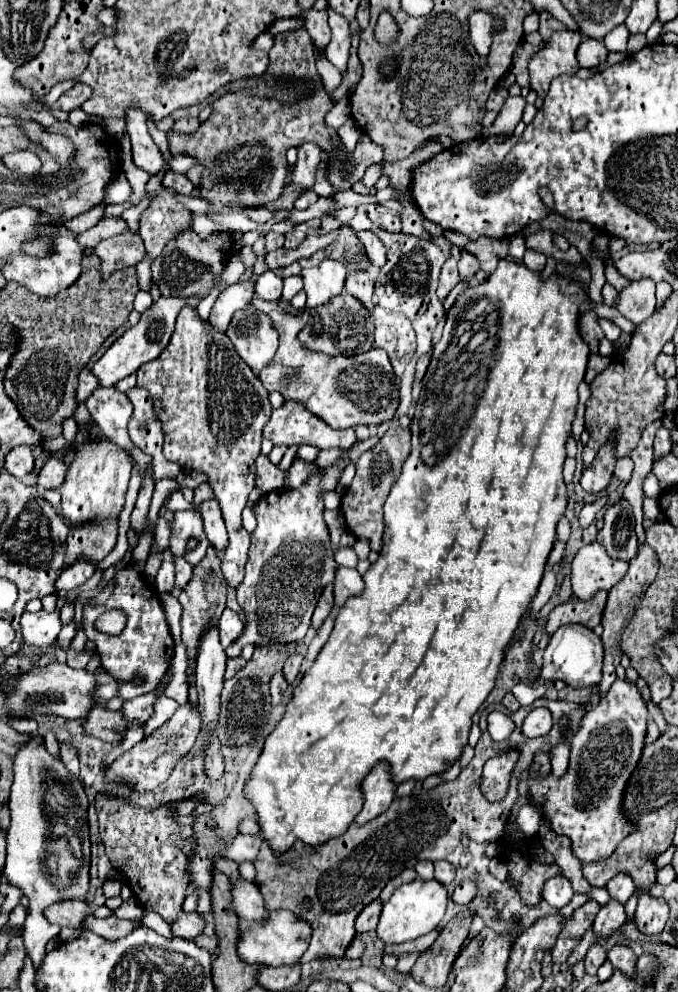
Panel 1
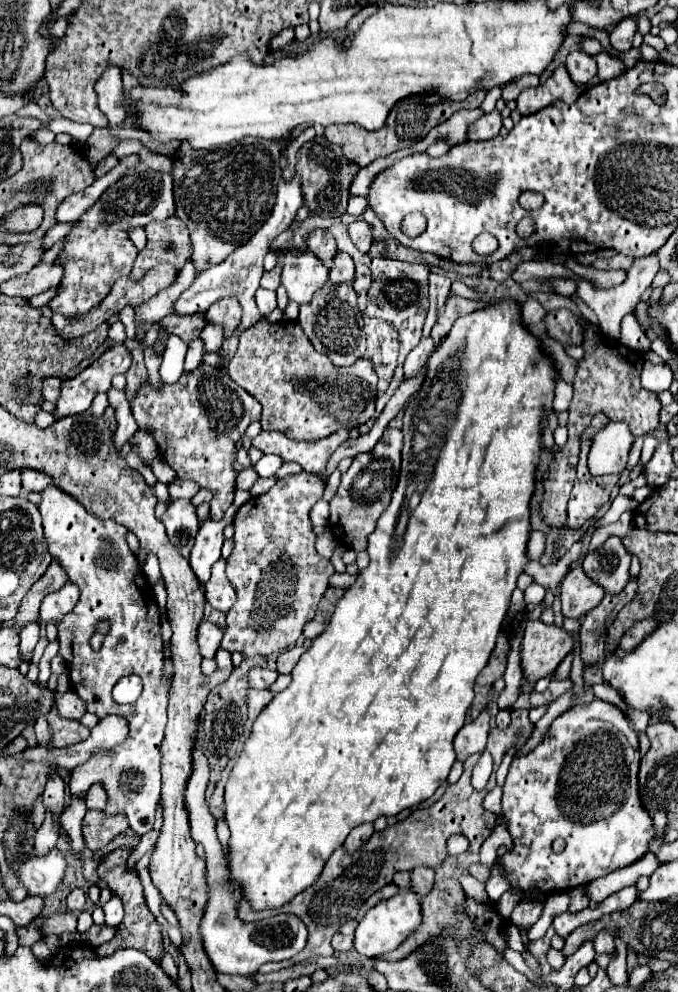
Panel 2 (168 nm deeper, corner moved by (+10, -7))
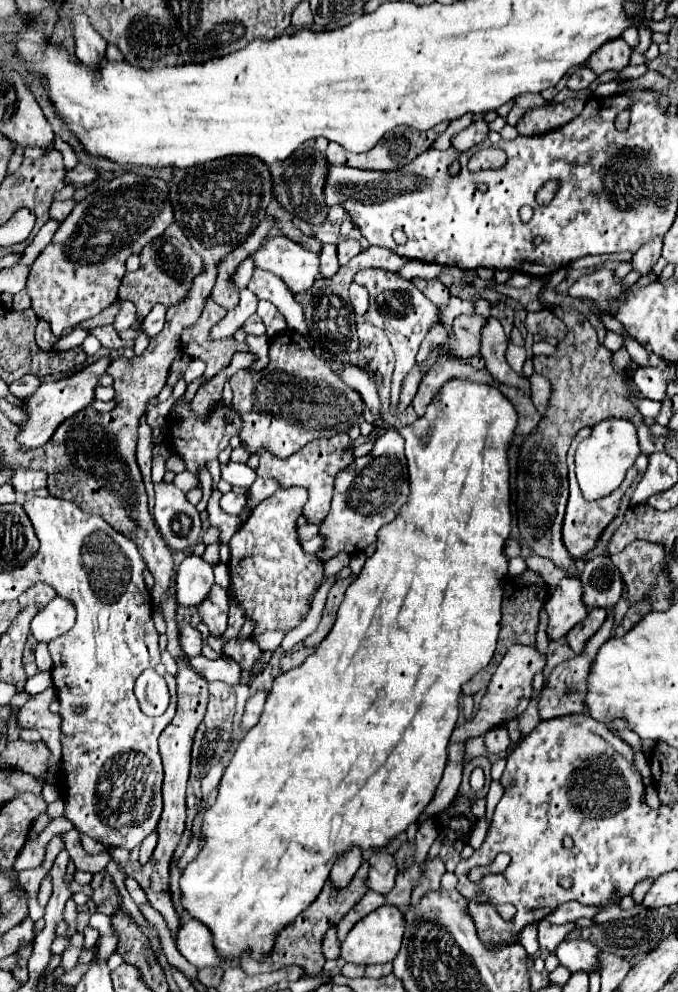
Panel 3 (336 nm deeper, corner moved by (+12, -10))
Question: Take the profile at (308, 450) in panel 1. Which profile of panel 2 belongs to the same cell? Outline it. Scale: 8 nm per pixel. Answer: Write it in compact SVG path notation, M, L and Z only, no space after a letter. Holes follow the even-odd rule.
M261 456L261 460L257 460L253 464L253 470L261 476L261 478L267 478L267 476L273 476L279 468L281 468L281 458L275 458L275 456Z

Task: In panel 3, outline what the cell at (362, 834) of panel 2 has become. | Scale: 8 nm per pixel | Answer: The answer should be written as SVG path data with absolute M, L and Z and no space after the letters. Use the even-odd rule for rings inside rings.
M349 849L349 853L343 853L341 857L337 857L337 861L331 869L331 875L329 875L331 883L337 885L335 889L343 889L343 887L349 885L349 881L357 873L361 861L363 861L361 849Z

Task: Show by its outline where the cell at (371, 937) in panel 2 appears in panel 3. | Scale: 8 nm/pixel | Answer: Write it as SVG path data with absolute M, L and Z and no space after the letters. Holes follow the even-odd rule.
M381 905L381 909L375 909L369 913L369 917L363 917L345 937L341 943L341 957L351 963L361 965L373 965L373 963L389 963L397 957L401 941L405 931L405 915L395 905Z

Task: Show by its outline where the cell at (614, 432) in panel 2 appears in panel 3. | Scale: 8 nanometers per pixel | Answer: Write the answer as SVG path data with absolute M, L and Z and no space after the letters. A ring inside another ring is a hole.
M605 419L597 423L591 435L579 443L575 453L575 473L583 497L587 501L595 501L599 497L613 493L621 485L625 471L633 465L637 455L639 455L637 431L627 419Z

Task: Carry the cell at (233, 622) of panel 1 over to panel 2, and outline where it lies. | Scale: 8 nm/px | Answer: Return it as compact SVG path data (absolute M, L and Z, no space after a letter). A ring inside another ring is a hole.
M201 622L197 628L197 644L203 658L213 658L223 638L223 630L211 622Z

